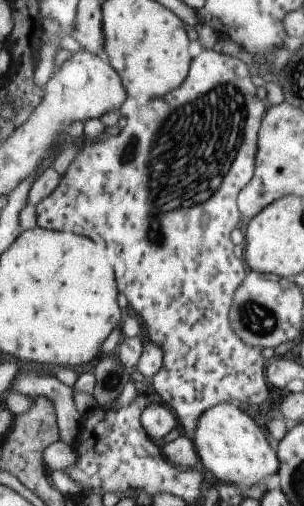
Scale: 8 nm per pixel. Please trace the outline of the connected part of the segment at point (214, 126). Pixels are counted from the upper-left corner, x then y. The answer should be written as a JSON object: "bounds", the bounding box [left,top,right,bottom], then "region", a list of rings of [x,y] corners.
{"bounds":[37,49,270,438],"region":[[[204,49],[201,54],[193,58],[189,71],[190,79],[186,78],[186,83],[182,83],[182,87],[178,91],[172,91],[174,95],[168,93],[152,101],[150,105],[154,107],[154,111],[144,121],[140,121],[140,127],[138,127],[136,117],[128,117],[128,125],[120,135],[110,136],[102,142],[92,141],[90,146],[84,147],[82,151],[78,152],[76,159],[68,167],[68,171],[62,175],[63,178],[58,189],[37,205],[38,227],[42,227],[46,231],[56,231],[68,239],[88,237],[96,243],[98,251],[112,263],[114,273],[117,274],[120,293],[126,295],[129,305],[144,321],[150,341],[158,344],[165,351],[165,365],[150,383],[163,398],[163,401],[173,408],[180,419],[180,426],[187,431],[188,437],[192,438],[201,417],[219,403],[230,402],[243,406],[251,403],[252,405],[262,405],[270,395],[269,381],[265,374],[265,359],[262,357],[263,348],[255,348],[246,343],[237,334],[236,328],[232,325],[232,319],[229,317],[229,311],[233,307],[233,297],[240,290],[241,283],[245,282],[246,274],[249,273],[248,265],[244,260],[240,260],[234,255],[236,247],[234,247],[234,241],[230,235],[240,225],[240,221],[243,221],[237,199],[241,191],[253,181],[254,174],[256,174],[254,163],[256,163],[256,151],[260,149],[258,131],[260,131],[264,115],[266,115],[266,103],[262,99],[258,99],[258,87],[252,83],[252,79],[254,81],[260,79],[259,73],[250,73],[250,71],[251,69],[246,67],[246,63],[236,57]]]}

